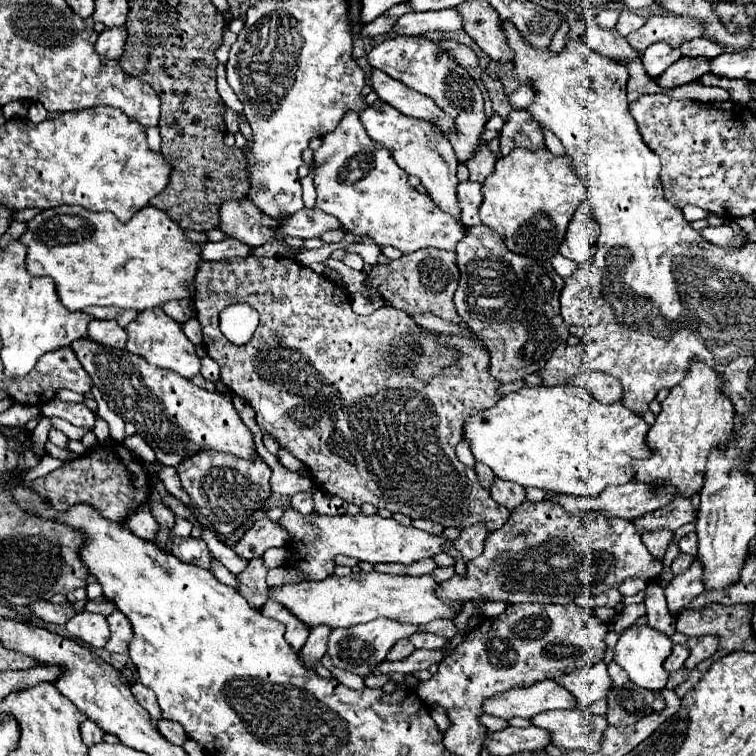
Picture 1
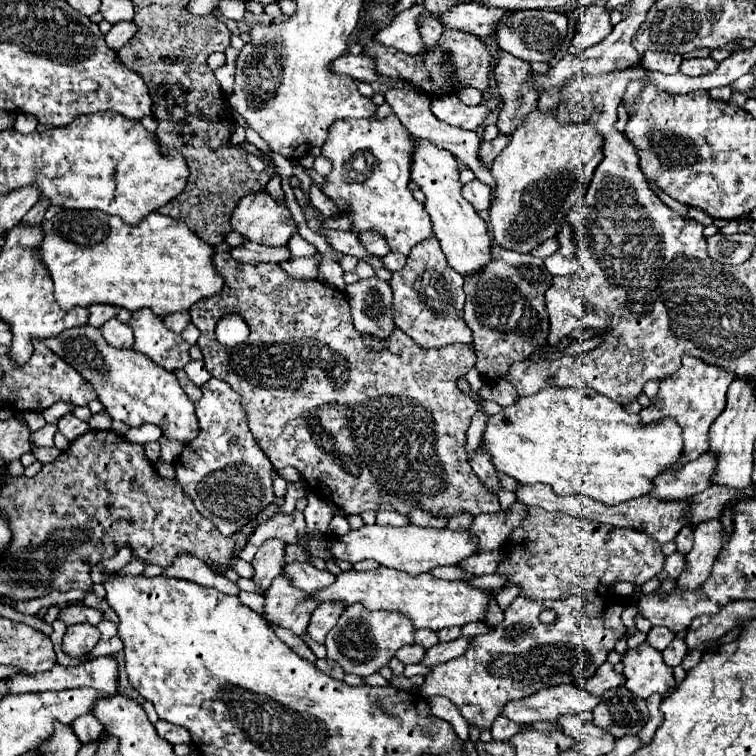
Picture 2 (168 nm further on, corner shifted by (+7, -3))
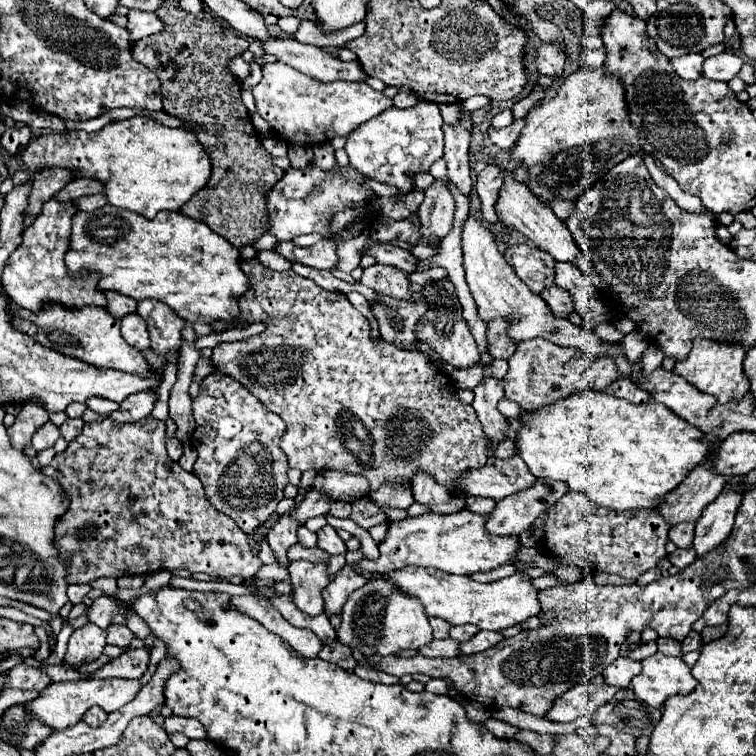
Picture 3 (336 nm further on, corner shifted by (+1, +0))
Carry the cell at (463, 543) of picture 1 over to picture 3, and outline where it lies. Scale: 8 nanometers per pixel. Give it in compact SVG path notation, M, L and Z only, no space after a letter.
M538 480L538 484L534 484L534 488L528 488L526 492L498 500L488 516L486 532L492 536L520 536L564 494L566 484Z

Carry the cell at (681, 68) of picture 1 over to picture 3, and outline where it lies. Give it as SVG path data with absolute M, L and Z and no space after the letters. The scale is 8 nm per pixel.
M722 52L718 56L710 56L702 64L702 76L710 80L732 80L742 66L742 58L738 54Z

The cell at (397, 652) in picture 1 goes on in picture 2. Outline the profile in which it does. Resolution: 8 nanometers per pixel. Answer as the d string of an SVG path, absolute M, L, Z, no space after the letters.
M406 645L406 647L402 647L398 653L396 653L396 657L404 663L404 665L408 665L408 663L420 663L420 659L424 659L424 647L420 647L420 645Z

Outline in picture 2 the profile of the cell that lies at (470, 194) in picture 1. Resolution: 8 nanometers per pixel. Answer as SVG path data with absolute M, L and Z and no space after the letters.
M470 181L462 189L464 199L468 199L476 211L484 211L490 207L490 193L492 193L492 189L480 181Z

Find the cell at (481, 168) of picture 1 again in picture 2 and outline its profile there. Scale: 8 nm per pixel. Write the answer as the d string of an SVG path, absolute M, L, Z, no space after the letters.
M498 135L494 141L482 141L480 145L480 159L490 165L494 161L494 157L510 143L510 135Z

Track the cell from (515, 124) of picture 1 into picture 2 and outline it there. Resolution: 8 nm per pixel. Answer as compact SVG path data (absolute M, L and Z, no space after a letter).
M500 51L494 75L504 99L496 125L502 135L512 135L524 117L538 105L538 91L532 83L532 69L530 63Z

